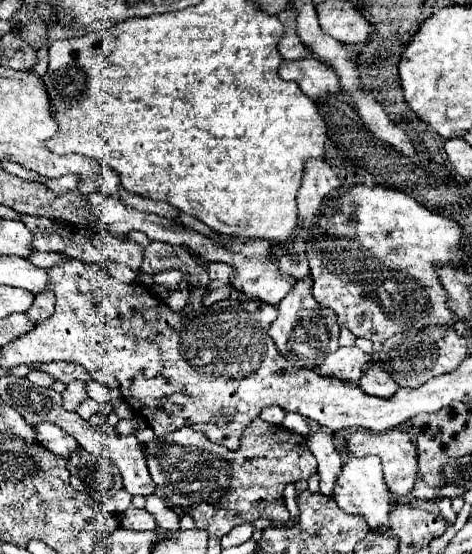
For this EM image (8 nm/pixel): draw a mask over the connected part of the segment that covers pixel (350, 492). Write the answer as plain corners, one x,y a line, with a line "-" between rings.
374,455
366,457
346,457
342,463
342,469
334,483
334,495
332,499
338,503
338,507
350,515
362,515
366,517
368,525
372,529
388,527
388,511
394,501
394,495
390,489
386,489
386,483
382,479
382,465
380,459

